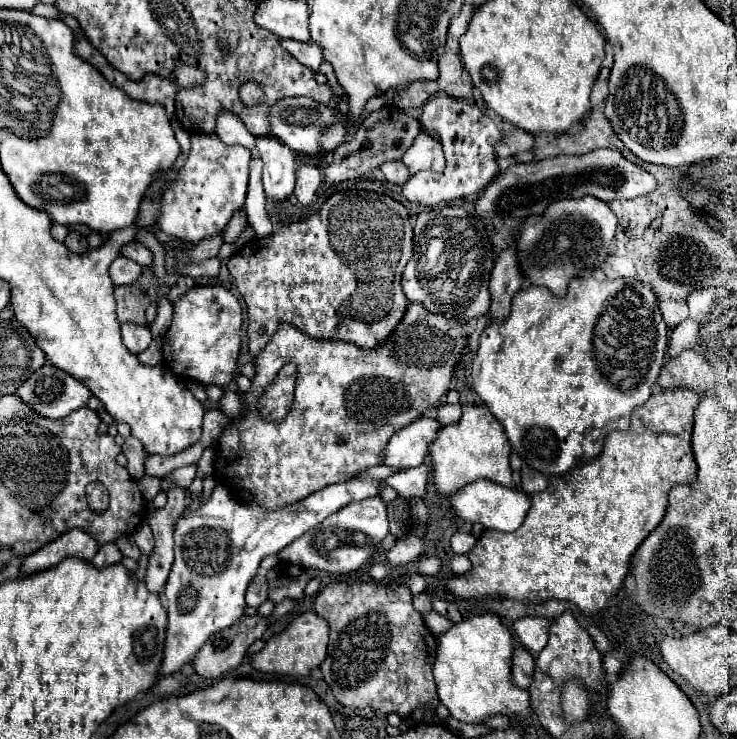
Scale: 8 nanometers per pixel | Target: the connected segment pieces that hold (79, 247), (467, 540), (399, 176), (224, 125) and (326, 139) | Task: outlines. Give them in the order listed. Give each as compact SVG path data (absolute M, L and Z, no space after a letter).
M70 231L68 237L66 237L66 247L72 251L72 253L84 253L88 251L88 243L86 243L86 237L78 231Z
M462 531L454 533L454 535L452 535L452 539L450 539L454 553L460 553L460 555L468 553L468 551L476 545L476 541L478 541L478 539L476 539L472 533L462 533Z
M392 161L392 163L382 163L380 165L384 177L390 181L390 183L404 183L408 177L410 177L410 171L406 169L406 165L402 165L402 161Z
M220 111L216 119L216 135L226 145L242 145L246 149L254 149L254 137L248 133L246 125L240 121L238 115L230 111Z
M332 125L330 129L326 129L326 133L322 135L322 153L334 151L344 141L342 133L344 133L342 125Z

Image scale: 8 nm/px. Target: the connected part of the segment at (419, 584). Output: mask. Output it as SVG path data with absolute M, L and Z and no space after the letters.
M414 573L414 575L410 575L410 579L408 579L408 589L412 591L412 594L420 594L422 591L428 589L428 583L426 583L426 579L424 579L422 575Z

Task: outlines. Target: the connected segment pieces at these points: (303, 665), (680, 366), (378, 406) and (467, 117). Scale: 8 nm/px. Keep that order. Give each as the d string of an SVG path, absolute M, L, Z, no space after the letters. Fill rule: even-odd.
M316 613L298 615L282 633L270 637L262 651L252 655L252 667L262 673L280 673L280 675L310 675L326 657L330 627L324 617Z
M684 349L678 357L664 363L658 381L664 389L690 387L702 395L706 389L714 387L714 369L700 353L694 349Z
M408 303L398 327L378 349L362 349L346 341L312 339L294 325L280 323L266 347L262 347L262 351L254 357L256 373L252 377L252 389L238 393L244 403L244 411L230 419L214 445L216 481L242 505L256 505L270 511L294 505L330 483L350 481L360 471L382 465L382 453L390 437L398 429L414 423L424 411L440 405L452 383L454 369L462 359L466 341L466 323L440 313L428 313L428 309L420 303ZM286 363L296 365L296 393L292 409L280 423L262 421L256 413L256 399Z
M438 95L424 103L422 115L418 121L422 129L438 133L446 153L446 169L440 173L430 169L414 173L402 185L402 195L408 201L422 203L422 205L454 201L454 199L482 193L490 185L490 181L496 179L500 171L496 163L496 145L502 141L502 129L476 105L460 101L450 95Z

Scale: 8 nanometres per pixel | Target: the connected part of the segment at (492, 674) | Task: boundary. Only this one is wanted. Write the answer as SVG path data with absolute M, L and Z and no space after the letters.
M494 613L468 615L462 621L454 623L448 631L438 635L438 653L432 673L438 687L438 697L448 707L450 715L464 723L480 723L496 713L508 717L512 715L526 717L530 711L530 697L528 691L522 691L510 683L510 661L512 661L512 633Z

